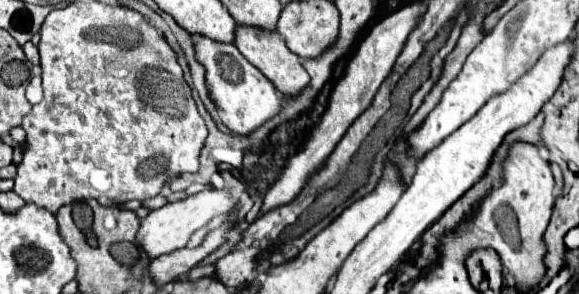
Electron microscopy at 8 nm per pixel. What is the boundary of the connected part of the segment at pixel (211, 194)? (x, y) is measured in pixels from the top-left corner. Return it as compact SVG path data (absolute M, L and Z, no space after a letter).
M222 171L222 179L226 183L226 187L222 191L218 189L208 189L208 191L202 191L198 195L192 195L192 197L186 197L182 201L176 201L176 203L168 203L164 205L162 209L156 209L156 211L150 211L146 219L142 219L140 223L140 229L136 233L136 243L140 245L140 249L144 251L144 255L152 261L160 255L168 255L176 249L182 249L188 245L190 237L194 231L198 231L200 227L208 225L210 219L214 217L222 217L222 215L228 215L232 209L238 207L240 203L240 195L246 193L248 189L248 183L244 179L240 179L238 175L230 173L230 171Z

